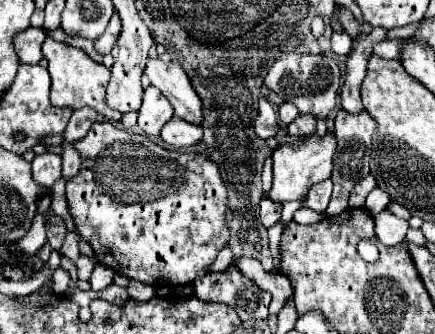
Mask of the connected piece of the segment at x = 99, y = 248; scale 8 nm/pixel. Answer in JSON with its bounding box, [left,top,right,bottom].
[67,122,229,288]

